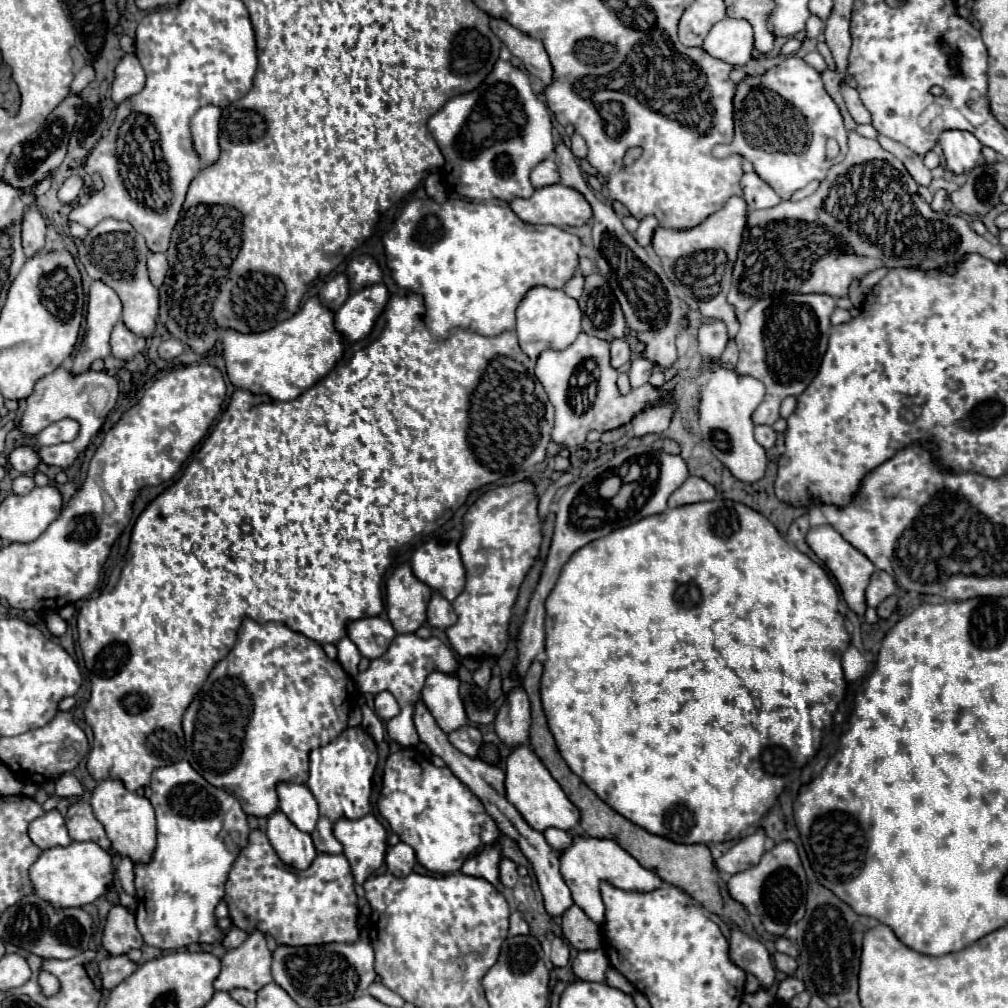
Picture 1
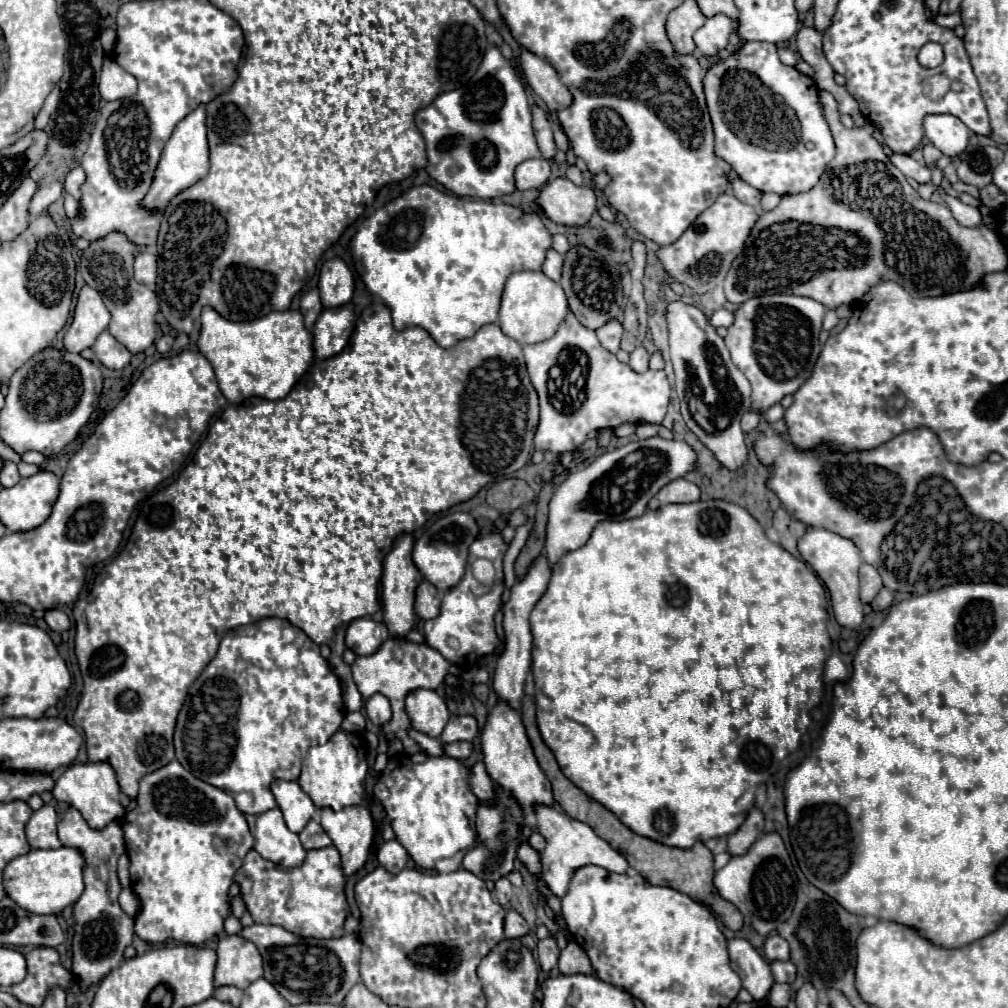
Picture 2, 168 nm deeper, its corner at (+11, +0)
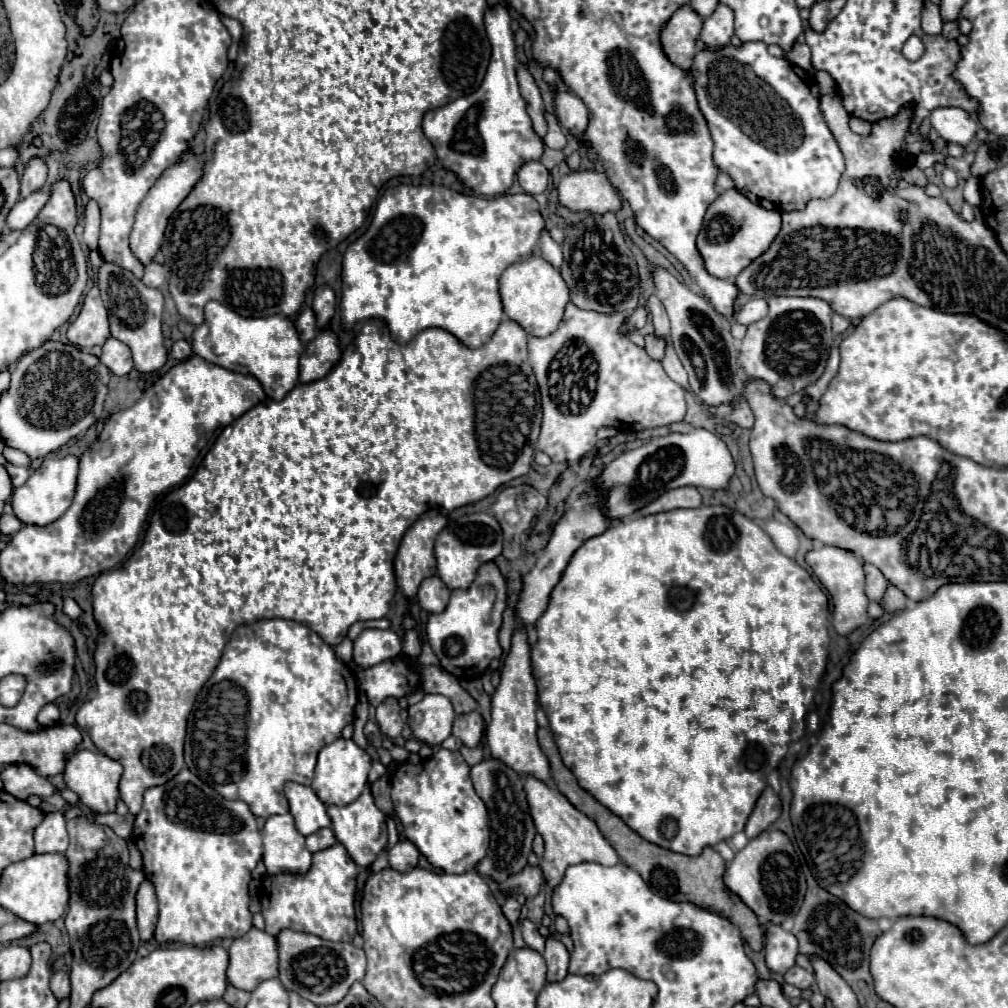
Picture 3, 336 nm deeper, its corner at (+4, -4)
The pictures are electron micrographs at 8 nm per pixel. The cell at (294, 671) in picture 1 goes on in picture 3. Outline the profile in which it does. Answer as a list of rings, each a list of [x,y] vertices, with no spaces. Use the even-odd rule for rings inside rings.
[[[273,618],[273,620],[259,620],[259,622],[253,622],[253,624],[247,624],[247,626],[239,626],[233,632],[229,644],[225,646],[223,656],[221,656],[221,662],[215,668],[213,676],[205,682],[203,690],[199,692],[199,696],[195,700],[195,706],[193,706],[193,712],[189,716],[189,722],[187,722],[187,738],[185,738],[185,764],[187,764],[187,768],[193,774],[197,774],[199,778],[203,778],[203,782],[207,782],[219,794],[223,794],[223,798],[247,802],[249,810],[255,816],[267,818],[267,816],[273,816],[273,814],[287,814],[289,812],[289,804],[287,804],[287,798],[283,794],[285,782],[291,780],[291,782],[299,782],[299,784],[309,784],[311,778],[313,778],[313,768],[315,768],[317,752],[327,742],[333,742],[335,738],[339,738],[341,736],[341,730],[347,724],[353,722],[353,710],[355,710],[357,694],[359,694],[357,682],[353,682],[353,680],[355,680],[355,674],[341,660],[335,658],[333,648],[327,646],[313,630],[309,630],[307,626],[303,626],[299,622]]]

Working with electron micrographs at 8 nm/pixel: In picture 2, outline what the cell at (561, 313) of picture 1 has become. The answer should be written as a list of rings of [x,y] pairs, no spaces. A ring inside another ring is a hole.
[[[520,270],[512,272],[506,280],[500,306],[500,328],[506,336],[514,338],[520,344],[534,344],[548,340],[558,324],[568,314],[568,300],[558,282],[550,280],[542,270]]]

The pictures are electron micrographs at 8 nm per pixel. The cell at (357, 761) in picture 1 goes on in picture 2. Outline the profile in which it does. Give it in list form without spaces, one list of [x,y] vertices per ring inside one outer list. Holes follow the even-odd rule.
[[[338,730],[326,744],[308,750],[298,784],[312,798],[316,808],[342,810],[346,806],[358,806],[362,802],[366,772],[368,764],[364,762],[362,742],[354,734]]]

